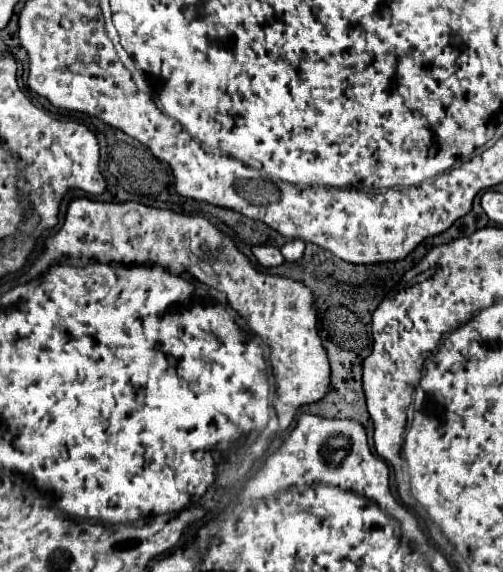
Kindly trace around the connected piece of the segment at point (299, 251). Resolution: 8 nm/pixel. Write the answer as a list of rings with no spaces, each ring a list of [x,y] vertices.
[[[293,239],[293,241],[287,241],[283,247],[281,247],[281,253],[287,261],[299,261],[303,257],[303,251],[305,251],[305,241],[303,239]]]

